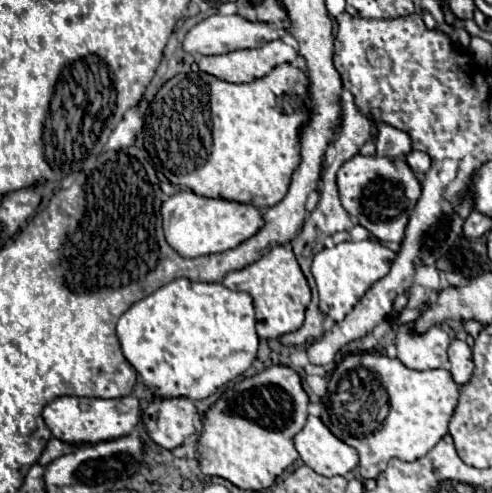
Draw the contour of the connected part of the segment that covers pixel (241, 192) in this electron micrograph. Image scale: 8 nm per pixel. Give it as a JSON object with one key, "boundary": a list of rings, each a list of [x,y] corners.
{"boundary":[[[281,64],[273,68],[271,74],[249,84],[231,84],[205,72],[175,74],[149,102],[149,108],[143,116],[143,140],[147,140],[147,150],[149,144],[155,148],[161,170],[171,184],[189,188],[207,198],[253,204],[259,210],[275,206],[287,194],[291,174],[301,162],[299,128],[307,120],[311,108],[307,84],[307,74],[291,64]]]}

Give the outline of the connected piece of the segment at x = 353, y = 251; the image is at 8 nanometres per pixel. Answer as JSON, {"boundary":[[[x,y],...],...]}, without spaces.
{"boundary":[[[377,240],[363,242],[341,242],[333,248],[323,248],[315,254],[311,272],[319,290],[319,308],[333,320],[343,320],[353,306],[363,298],[363,294],[387,274],[391,262],[397,258],[397,252],[381,246]]]}

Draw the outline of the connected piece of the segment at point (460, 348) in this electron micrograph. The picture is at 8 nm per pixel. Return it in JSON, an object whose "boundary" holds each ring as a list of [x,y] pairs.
{"boundary":[[[453,340],[449,346],[449,362],[451,362],[451,376],[461,386],[467,384],[473,376],[473,356],[471,348],[463,340]]]}

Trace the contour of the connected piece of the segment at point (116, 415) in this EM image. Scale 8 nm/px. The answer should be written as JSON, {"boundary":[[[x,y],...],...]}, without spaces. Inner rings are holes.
{"boundary":[[[61,396],[49,402],[43,410],[45,424],[55,438],[63,442],[103,442],[131,434],[139,424],[139,400],[135,396],[103,400],[103,398],[79,398],[79,396]],[[123,402],[123,412],[117,408]]]}

